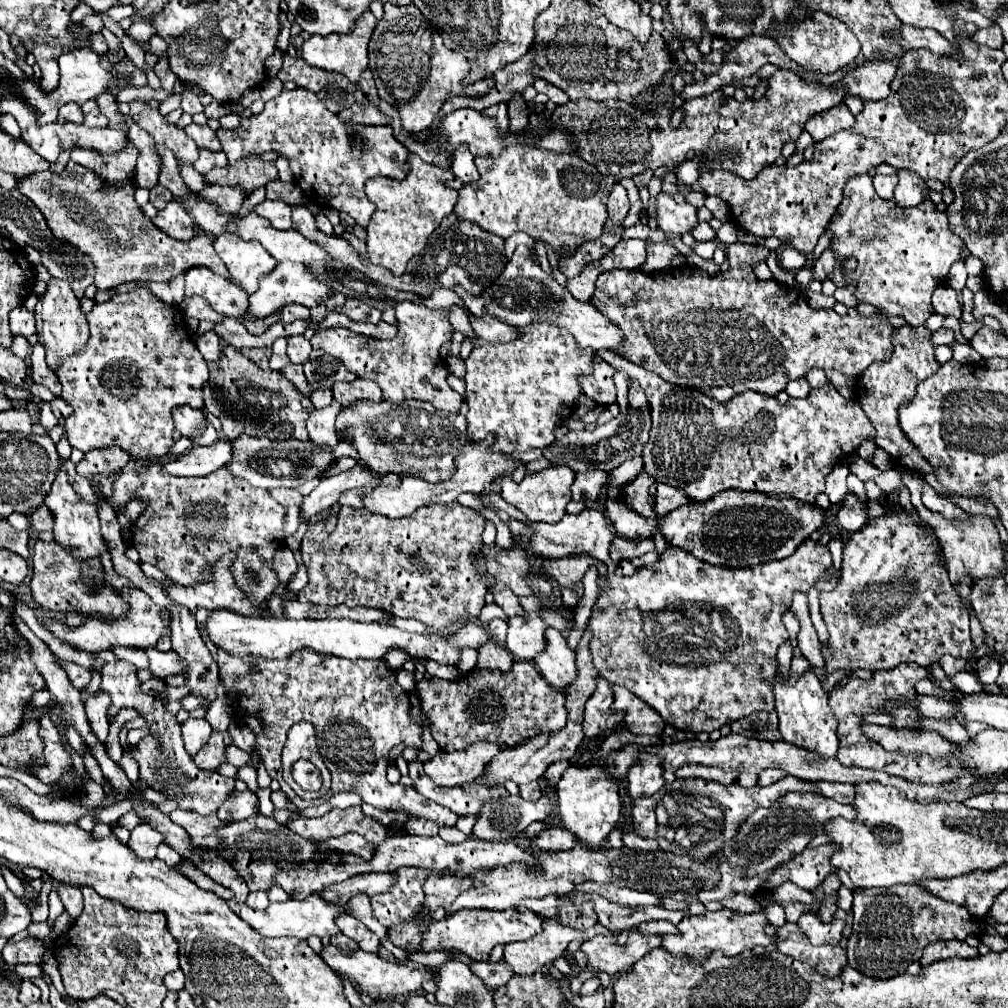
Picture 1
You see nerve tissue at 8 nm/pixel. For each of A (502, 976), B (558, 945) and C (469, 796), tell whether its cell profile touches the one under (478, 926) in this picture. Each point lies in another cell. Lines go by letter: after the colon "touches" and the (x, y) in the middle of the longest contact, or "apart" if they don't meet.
A: touches (479, 960)
B: touches (529, 937)
C: apart

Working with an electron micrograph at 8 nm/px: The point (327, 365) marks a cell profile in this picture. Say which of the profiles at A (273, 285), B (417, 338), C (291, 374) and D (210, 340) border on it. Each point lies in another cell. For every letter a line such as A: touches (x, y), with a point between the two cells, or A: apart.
A: apart
B: touches (342, 363)
C: touches (306, 378)
D: apart

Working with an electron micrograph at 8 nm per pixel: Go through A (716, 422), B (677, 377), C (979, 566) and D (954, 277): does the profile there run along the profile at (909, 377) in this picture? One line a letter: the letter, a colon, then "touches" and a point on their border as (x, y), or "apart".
A: touches (869, 420)
B: touches (881, 360)
C: touches (909, 469)
D: apart

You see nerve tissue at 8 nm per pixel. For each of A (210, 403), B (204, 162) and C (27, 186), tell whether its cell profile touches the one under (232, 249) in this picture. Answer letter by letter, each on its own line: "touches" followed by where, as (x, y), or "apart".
A: apart
B: apart
C: touches (221, 259)

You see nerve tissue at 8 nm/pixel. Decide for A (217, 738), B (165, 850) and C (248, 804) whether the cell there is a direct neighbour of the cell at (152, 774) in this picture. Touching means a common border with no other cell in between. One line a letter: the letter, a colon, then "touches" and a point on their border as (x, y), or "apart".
A: touches (201, 768)
B: apart
C: touches (223, 801)

